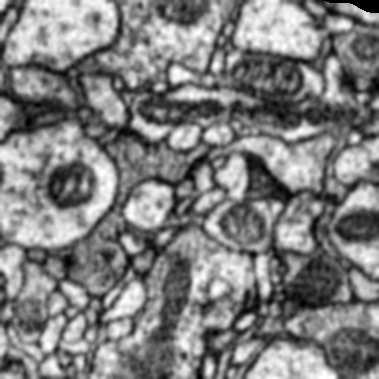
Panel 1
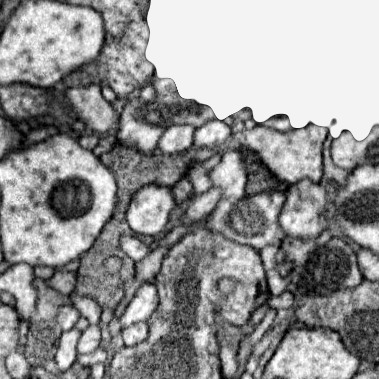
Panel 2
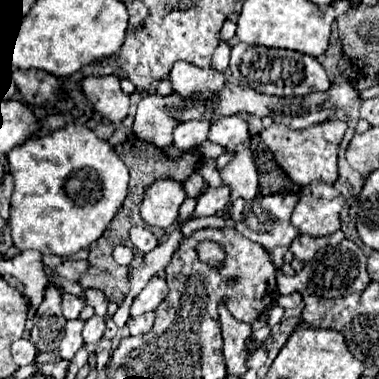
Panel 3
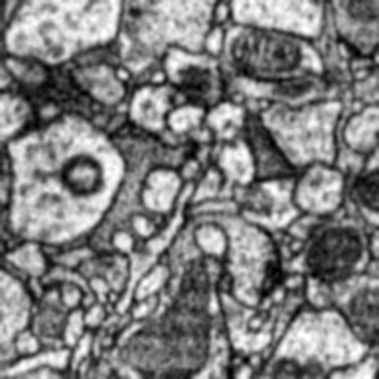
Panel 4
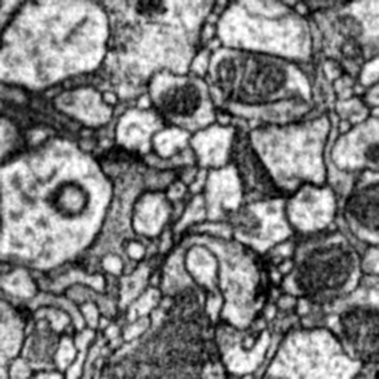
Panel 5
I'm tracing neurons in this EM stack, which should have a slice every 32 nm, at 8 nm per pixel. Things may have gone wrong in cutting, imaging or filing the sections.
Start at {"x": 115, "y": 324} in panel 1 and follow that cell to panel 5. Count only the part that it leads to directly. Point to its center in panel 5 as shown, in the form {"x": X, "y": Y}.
{"x": 134, "y": 330}

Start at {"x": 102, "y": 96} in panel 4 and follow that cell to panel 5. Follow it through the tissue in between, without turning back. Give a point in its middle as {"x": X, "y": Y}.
{"x": 85, "y": 104}

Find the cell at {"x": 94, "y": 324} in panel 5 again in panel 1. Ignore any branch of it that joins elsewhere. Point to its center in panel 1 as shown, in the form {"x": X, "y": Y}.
{"x": 77, "y": 296}

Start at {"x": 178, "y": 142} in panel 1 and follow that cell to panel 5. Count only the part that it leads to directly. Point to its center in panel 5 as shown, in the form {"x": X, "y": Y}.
{"x": 168, "y": 142}

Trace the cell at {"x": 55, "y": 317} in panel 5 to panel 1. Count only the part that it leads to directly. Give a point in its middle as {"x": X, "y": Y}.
{"x": 56, "y": 304}

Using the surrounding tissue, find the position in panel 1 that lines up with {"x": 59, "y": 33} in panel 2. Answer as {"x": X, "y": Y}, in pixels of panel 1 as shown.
{"x": 76, "y": 20}

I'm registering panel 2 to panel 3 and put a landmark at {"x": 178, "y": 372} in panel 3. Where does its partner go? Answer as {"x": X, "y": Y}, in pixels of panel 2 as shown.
{"x": 174, "y": 378}

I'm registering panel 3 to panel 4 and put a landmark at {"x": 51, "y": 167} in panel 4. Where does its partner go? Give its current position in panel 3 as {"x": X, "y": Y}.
{"x": 53, "y": 178}

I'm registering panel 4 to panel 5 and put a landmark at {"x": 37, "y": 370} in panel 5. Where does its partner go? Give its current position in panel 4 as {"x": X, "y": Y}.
{"x": 45, "y": 345}

